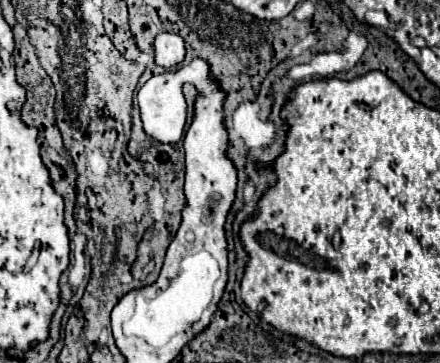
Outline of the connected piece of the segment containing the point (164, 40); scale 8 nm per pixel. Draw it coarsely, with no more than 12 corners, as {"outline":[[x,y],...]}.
{"outline":[[162,33],[154,41],[156,65],[174,69],[186,57],[178,33]]}

